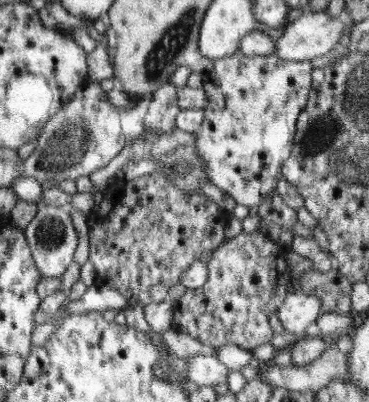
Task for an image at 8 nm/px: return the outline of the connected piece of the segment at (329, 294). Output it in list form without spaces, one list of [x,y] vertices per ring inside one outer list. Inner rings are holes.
[[[311,270],[303,273],[299,278],[301,292],[309,296],[315,295],[322,300],[322,313],[327,313],[328,308],[339,308],[339,310],[334,310],[337,314],[347,314],[351,310],[349,294],[352,294],[352,290],[351,282],[347,277],[345,277],[343,290],[339,290],[341,288],[339,274],[334,270],[325,273]],[[339,294],[343,294],[341,302],[339,302]]]

